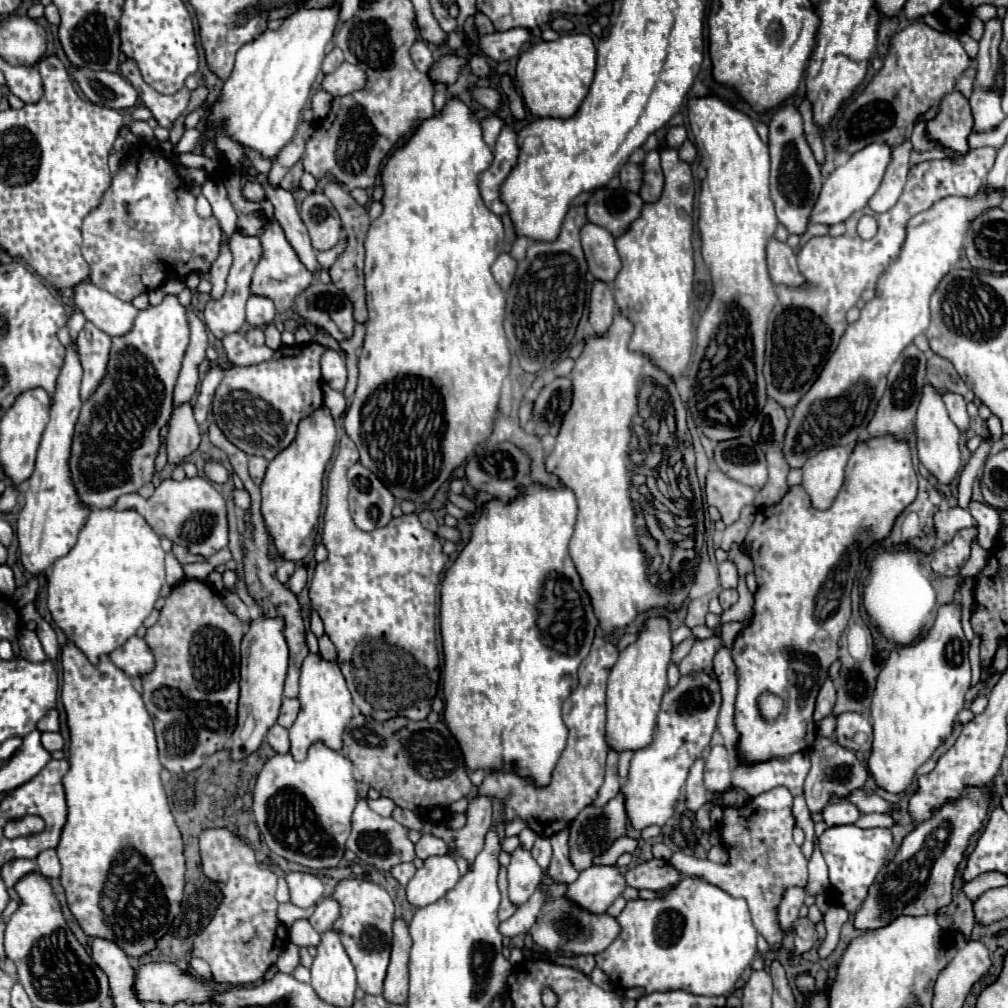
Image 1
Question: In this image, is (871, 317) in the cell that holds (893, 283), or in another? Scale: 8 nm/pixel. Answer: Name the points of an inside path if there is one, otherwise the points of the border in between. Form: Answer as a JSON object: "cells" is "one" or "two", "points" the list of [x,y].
{"cells":"one","points":[[881,302]]}

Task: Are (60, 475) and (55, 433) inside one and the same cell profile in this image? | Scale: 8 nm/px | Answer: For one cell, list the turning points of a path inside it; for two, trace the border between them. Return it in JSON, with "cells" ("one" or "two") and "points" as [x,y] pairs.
{"cells":"one","points":[[58,454]]}

